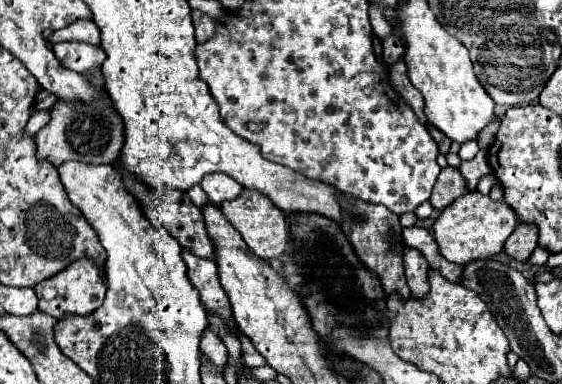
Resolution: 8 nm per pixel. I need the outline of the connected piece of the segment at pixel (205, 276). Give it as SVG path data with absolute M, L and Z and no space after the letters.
M183 248L183 260L187 264L187 270L191 272L191 284L197 288L205 308L217 312L231 328L231 322L229 322L231 304L229 304L229 298L219 284L219 274L217 274L215 262L213 260L203 260L201 256L195 256L193 252L187 252L187 248Z

